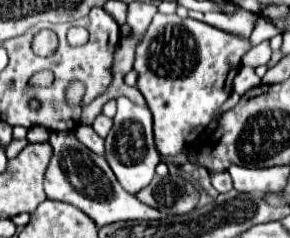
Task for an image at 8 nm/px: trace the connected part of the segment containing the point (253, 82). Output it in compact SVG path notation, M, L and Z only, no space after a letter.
M241 67L235 81L233 81L233 91L237 95L245 95L245 91L251 91L257 85L261 85L261 79L255 75L255 69L253 67Z

